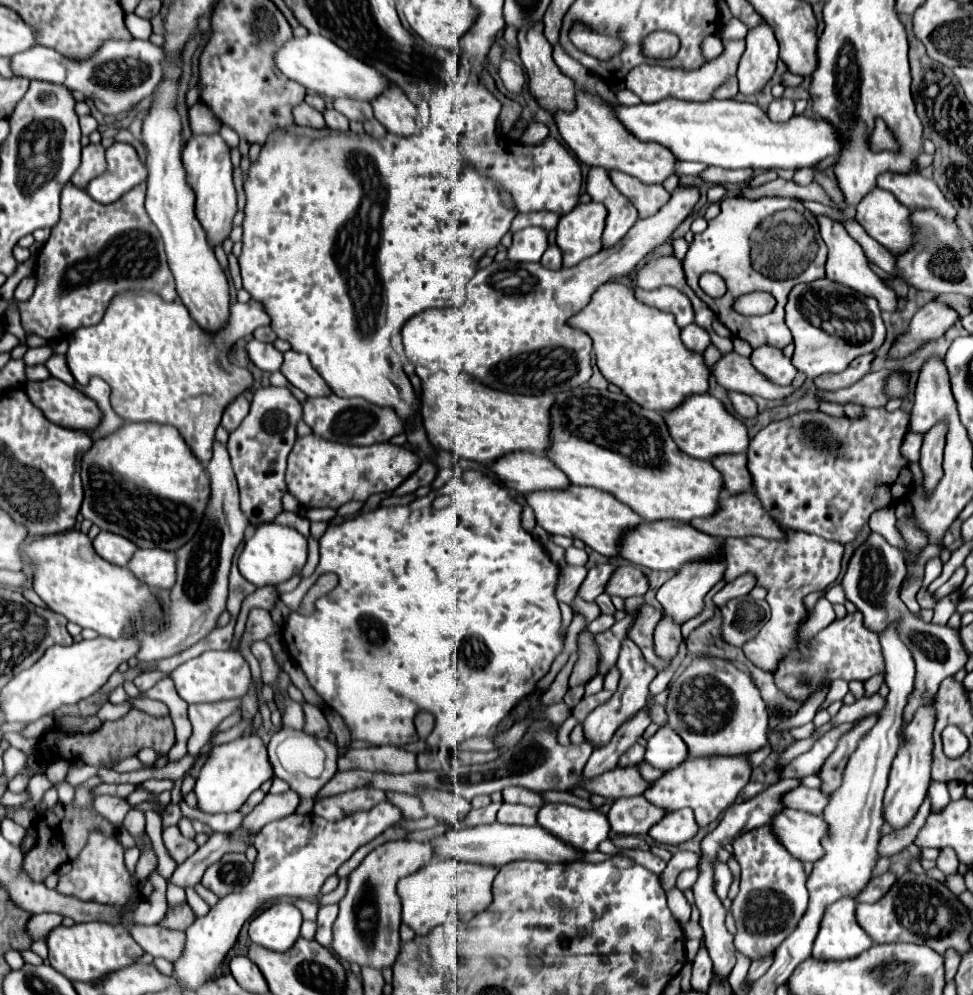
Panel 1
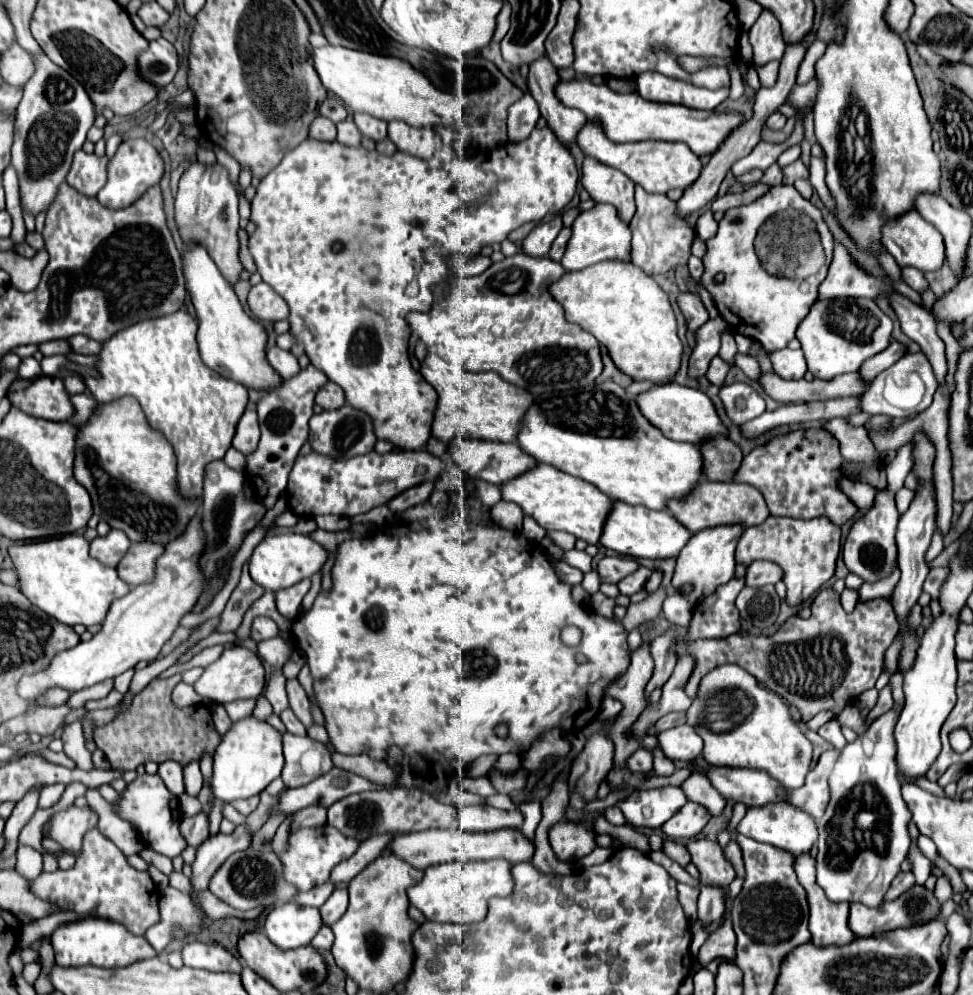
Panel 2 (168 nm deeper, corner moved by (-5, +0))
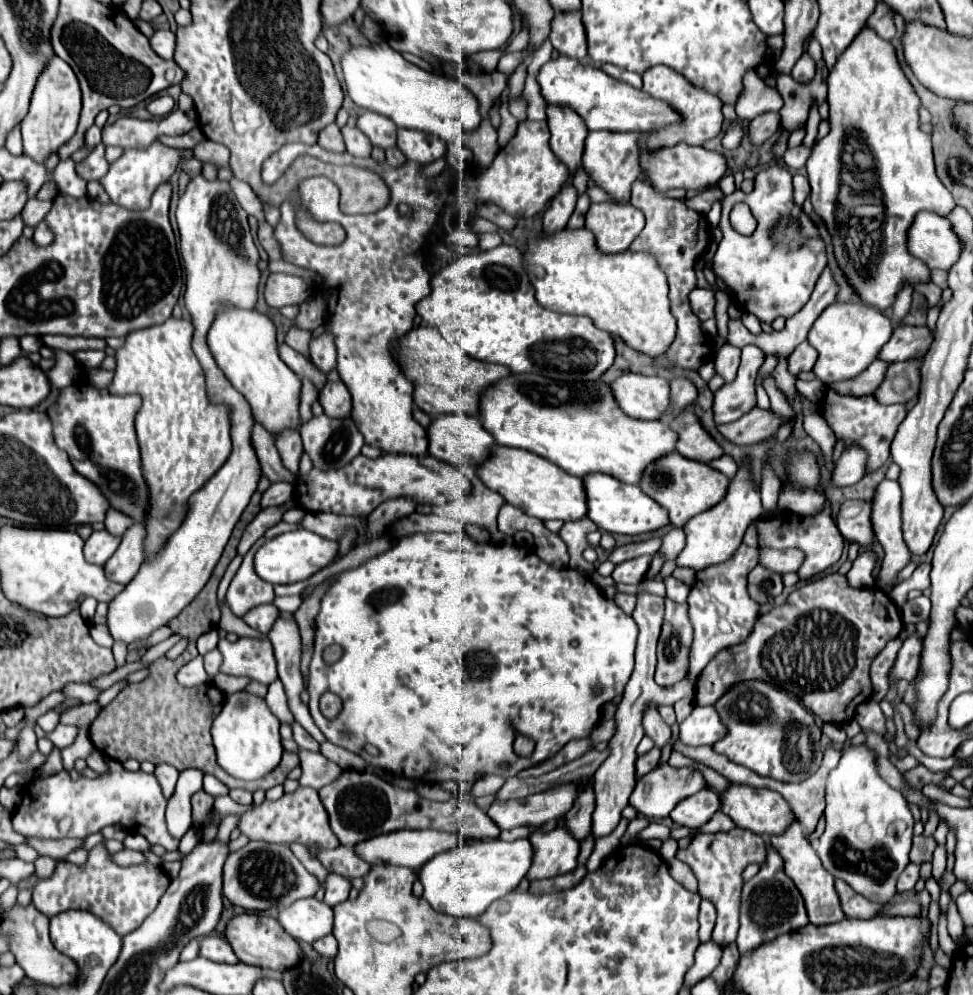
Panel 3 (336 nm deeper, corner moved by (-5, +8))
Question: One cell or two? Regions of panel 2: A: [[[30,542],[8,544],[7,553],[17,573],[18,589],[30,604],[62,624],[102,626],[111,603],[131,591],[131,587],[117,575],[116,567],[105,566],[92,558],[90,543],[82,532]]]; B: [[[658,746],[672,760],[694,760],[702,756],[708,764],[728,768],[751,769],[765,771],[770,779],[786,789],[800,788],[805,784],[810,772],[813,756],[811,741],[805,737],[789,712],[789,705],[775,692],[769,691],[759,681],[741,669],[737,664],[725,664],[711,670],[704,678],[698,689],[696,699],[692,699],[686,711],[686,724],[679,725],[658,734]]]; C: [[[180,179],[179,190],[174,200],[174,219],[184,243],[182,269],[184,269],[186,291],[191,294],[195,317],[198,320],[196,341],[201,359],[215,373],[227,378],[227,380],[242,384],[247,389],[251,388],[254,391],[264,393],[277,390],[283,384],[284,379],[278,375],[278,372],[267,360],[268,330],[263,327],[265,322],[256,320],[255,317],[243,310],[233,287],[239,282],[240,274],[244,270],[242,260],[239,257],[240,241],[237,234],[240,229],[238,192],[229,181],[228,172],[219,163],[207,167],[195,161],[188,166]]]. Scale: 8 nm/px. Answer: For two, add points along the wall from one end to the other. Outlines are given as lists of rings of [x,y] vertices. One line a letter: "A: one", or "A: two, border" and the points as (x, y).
A: one
B: two, border (686, 724), (692, 725), (703, 740), (702, 755)
C: two, border (184, 245), (192, 243), (200, 245), (222, 276), (232, 285)

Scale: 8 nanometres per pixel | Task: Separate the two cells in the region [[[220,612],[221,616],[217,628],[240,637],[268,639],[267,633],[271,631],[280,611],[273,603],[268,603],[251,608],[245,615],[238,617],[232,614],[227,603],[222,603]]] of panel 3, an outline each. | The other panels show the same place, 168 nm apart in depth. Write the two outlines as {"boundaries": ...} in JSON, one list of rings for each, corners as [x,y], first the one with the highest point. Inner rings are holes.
{"boundaries":[[[[227,603],[220,605],[220,621],[217,628],[226,631],[227,633],[234,633],[237,636],[255,639],[268,639],[266,634],[251,628],[242,620],[242,617],[232,614],[231,609],[228,608]]],[[[273,603],[261,604],[247,611],[247,613],[242,616],[242,620],[244,620],[248,626],[251,626],[251,628],[255,628],[255,630],[267,635],[267,633],[271,631],[273,623],[277,620],[279,612]]]]}

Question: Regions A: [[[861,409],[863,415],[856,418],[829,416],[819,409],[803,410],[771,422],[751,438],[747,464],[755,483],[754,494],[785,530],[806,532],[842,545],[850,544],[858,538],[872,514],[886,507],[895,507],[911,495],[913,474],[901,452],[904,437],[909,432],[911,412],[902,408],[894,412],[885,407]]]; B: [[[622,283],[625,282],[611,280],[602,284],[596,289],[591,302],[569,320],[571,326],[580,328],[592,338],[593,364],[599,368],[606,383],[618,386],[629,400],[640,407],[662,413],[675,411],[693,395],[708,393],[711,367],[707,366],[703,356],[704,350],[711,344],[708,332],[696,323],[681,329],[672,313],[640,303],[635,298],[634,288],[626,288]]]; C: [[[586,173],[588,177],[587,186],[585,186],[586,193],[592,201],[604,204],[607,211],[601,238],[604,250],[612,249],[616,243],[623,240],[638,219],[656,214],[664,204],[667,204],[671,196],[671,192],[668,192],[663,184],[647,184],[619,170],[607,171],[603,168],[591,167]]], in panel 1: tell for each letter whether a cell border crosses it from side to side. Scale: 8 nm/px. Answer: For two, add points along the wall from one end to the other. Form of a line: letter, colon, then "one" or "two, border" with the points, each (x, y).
A: one
B: two, border (681, 329), (681, 340), (694, 351), (702, 353)
C: two, border (608, 171), (607, 174), (611, 183), (634, 206), (639, 218)

